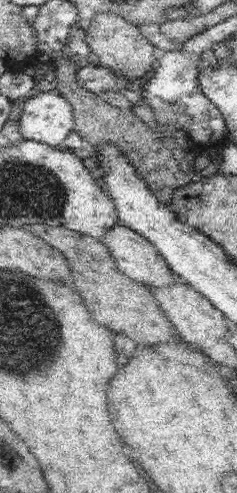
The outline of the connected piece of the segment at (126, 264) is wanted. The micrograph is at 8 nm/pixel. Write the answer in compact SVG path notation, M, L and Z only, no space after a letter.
M116 222L99 237L99 241L109 248L115 266L127 278L131 277L133 280L140 280L151 286L165 286L173 281L173 273L165 258L148 239L139 235L134 229Z

